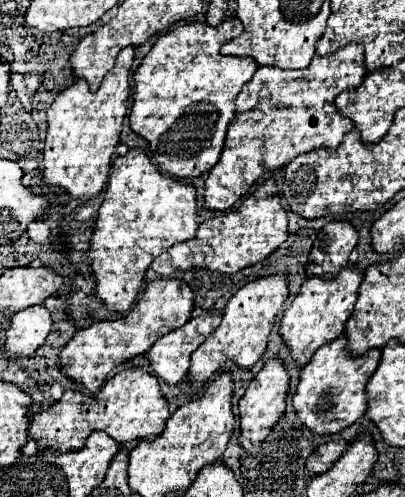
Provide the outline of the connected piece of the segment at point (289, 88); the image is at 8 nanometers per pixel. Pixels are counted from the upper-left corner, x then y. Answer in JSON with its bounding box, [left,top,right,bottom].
[204,44,366,210]

